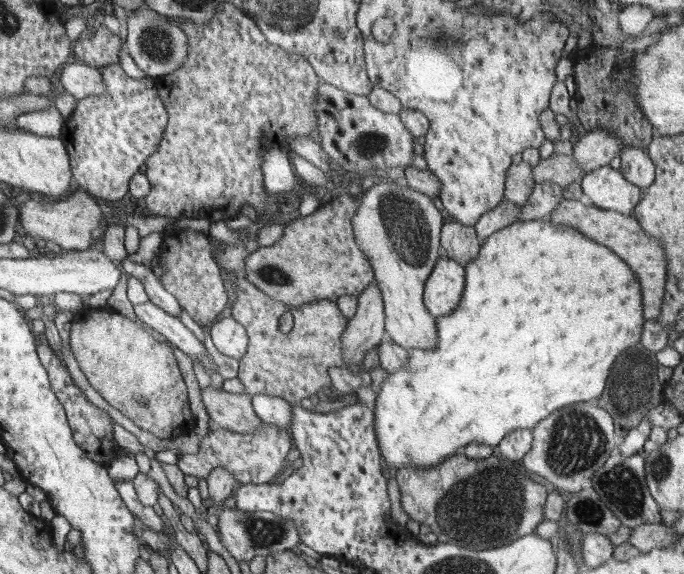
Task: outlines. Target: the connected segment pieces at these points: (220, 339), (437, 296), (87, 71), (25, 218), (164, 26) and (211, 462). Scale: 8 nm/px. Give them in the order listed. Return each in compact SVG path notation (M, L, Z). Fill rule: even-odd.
M232 316L213 323L206 331L217 350L225 356L240 360L249 352L248 331Z
M452 259L438 261L437 268L426 281L425 304L435 316L454 312L462 302L466 288L466 270Z
M80 62L66 63L60 72L60 84L68 94L80 99L107 92L101 70Z
M79 188L62 201L26 200L18 205L17 214L19 215L19 226L22 226L24 232L39 243L52 240L59 244L64 251L83 251L92 248L91 246L94 244L92 230L101 228L102 234L104 234L107 225L102 218L102 213L93 196Z
M146 6L128 12L126 30L126 50L138 65L138 68L150 78L162 77L175 72L186 62L188 39L178 22L160 15Z
M268 423L261 424L251 434L237 434L222 428L216 432L209 432L208 436L200 437L200 439L198 454L178 456L177 468L184 474L197 479L206 479L215 469L224 468L237 482L242 484L274 482L274 476L280 472L284 458L292 448L292 440L286 429ZM240 458L242 462L246 462L246 466L250 466L250 474L252 474L250 480L240 479Z

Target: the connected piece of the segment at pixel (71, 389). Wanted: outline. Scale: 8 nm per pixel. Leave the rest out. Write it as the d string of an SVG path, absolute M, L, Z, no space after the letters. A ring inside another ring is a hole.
M42 344L38 346L38 350L40 351L42 364L49 373L49 381L52 383L53 390L60 399L62 406L65 407L69 426L73 430L73 438L76 439L76 442L82 447L85 454L92 458L93 462L108 468L108 464L112 462L112 458L120 452L118 444L114 440L112 418L104 410L100 410L98 406L92 404L91 401L88 402L84 393L74 386L74 382L72 382L72 378L68 374L68 369L62 366L62 362L56 358L56 354L52 352L50 345Z

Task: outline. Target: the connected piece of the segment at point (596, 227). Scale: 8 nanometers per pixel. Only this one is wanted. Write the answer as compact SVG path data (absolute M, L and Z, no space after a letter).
M562 199L552 211L549 221L554 225L574 227L582 234L588 235L594 242L608 246L616 251L634 272L640 288L642 288L642 316L646 320L656 320L660 316L662 299L666 296L666 250L662 242L654 240L640 227L636 219L625 216L614 210L602 210L593 205L584 205L577 200Z

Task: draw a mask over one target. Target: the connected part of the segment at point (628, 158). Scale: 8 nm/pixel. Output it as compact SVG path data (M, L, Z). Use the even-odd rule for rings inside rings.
M628 148L620 154L622 174L629 179L630 184L647 189L655 179L656 168L647 150L640 148Z

